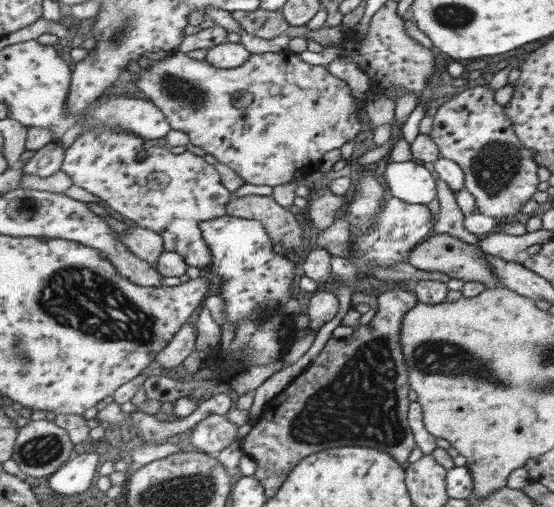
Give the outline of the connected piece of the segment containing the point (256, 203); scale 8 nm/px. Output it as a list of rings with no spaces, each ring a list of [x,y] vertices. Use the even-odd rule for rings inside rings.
[[[272,195],[232,197],[227,208],[229,215],[256,219],[263,223],[271,239],[280,249],[307,245],[300,217],[277,203]]]

